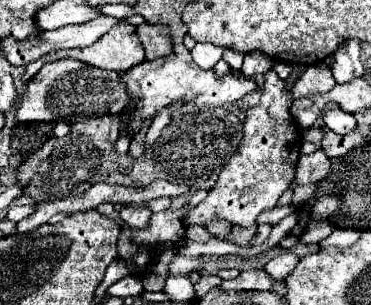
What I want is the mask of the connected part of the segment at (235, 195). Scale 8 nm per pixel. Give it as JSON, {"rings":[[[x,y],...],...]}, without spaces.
{"rings":[[[267,70],[263,76],[265,84],[261,90],[261,102],[245,114],[243,140],[239,142],[237,152],[219,174],[215,190],[211,190],[195,210],[183,216],[185,226],[203,226],[211,218],[223,218],[239,226],[253,226],[255,218],[261,212],[275,208],[279,196],[293,184],[303,138],[289,112],[293,100],[291,90],[273,70]]]}

